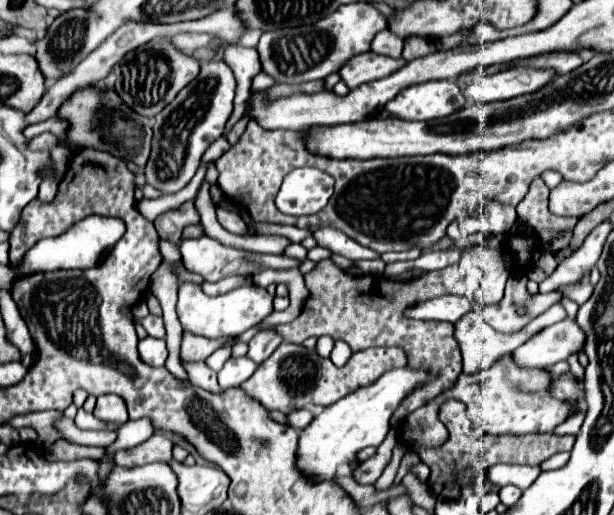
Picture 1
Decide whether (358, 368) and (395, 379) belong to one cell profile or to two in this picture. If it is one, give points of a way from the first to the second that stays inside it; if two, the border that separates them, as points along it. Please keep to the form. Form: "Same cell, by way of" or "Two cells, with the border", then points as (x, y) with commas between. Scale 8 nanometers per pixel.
Two cells, with the border (320, 409), (338, 402), (338, 400), (341, 400), (349, 393), (356, 392), (357, 389), (375, 384), (376, 380), (381, 378), (386, 372), (407, 365)

